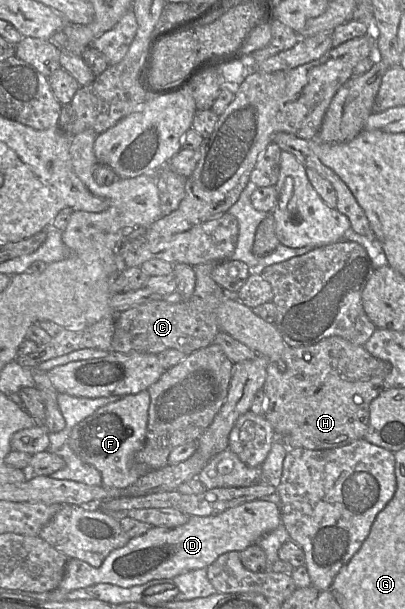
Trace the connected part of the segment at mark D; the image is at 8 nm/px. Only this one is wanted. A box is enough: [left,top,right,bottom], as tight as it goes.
[56,500,281,593]

